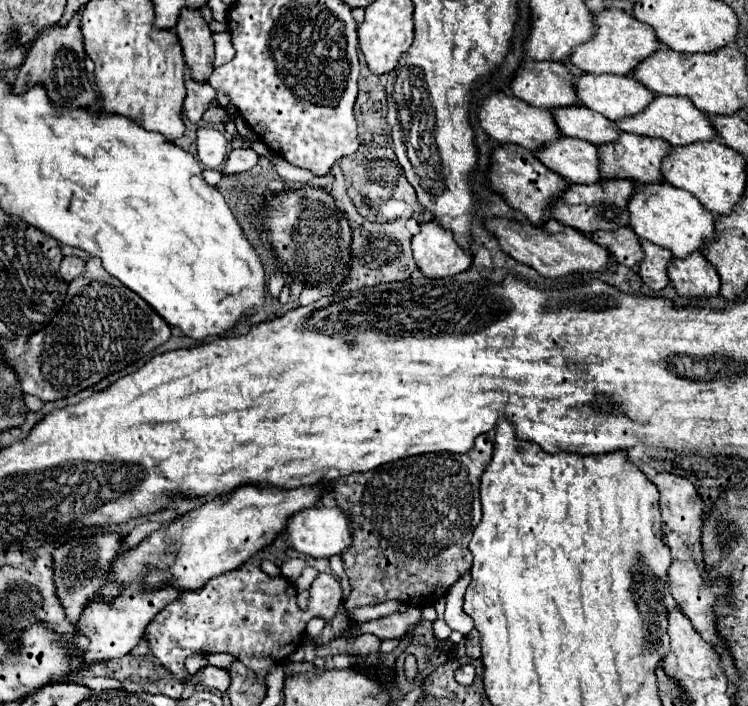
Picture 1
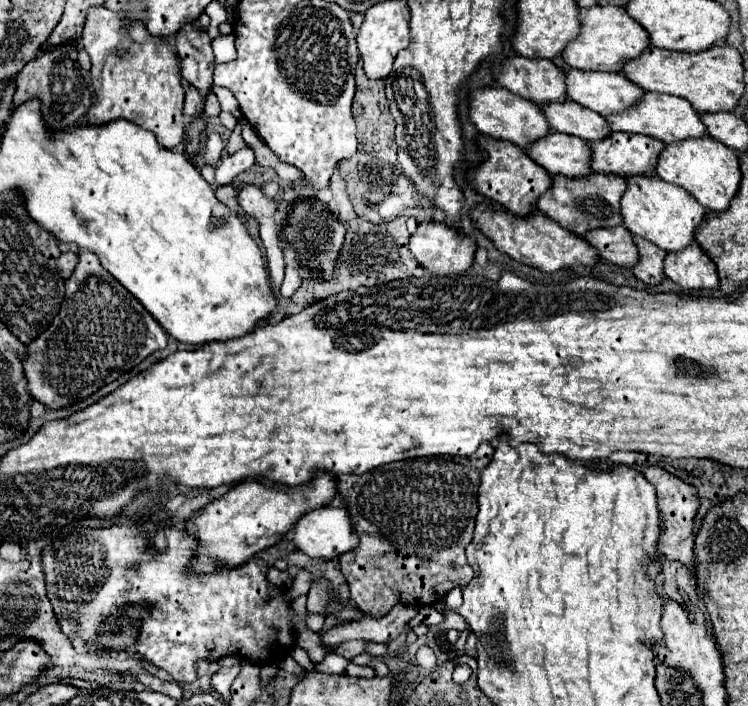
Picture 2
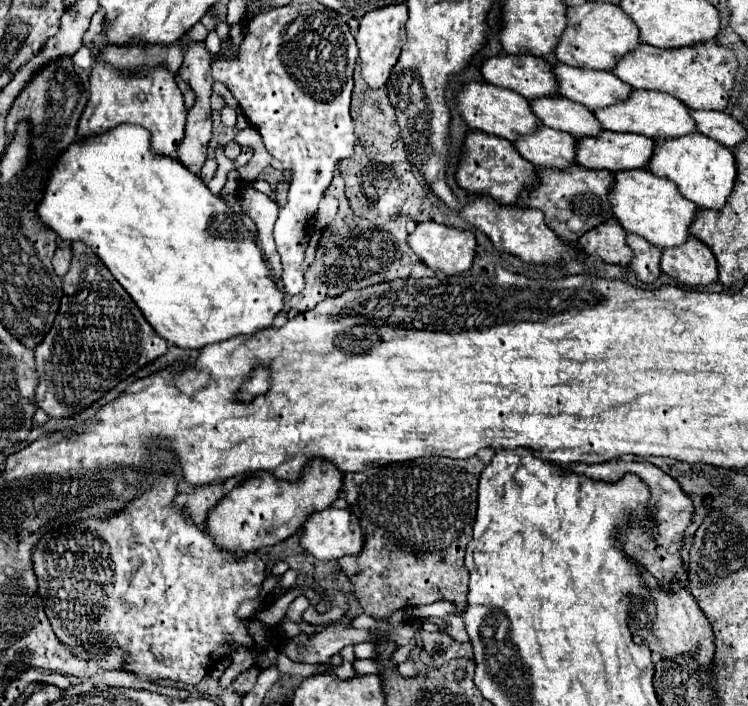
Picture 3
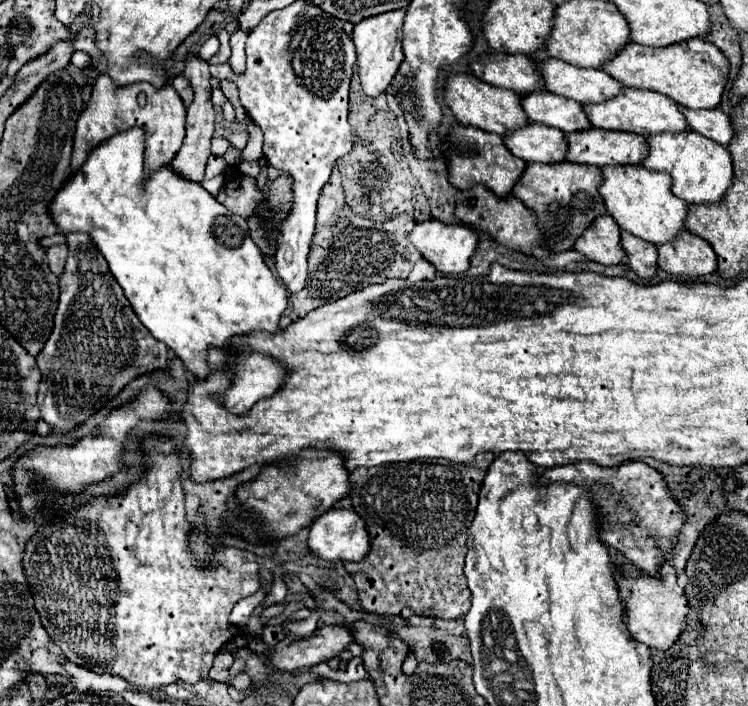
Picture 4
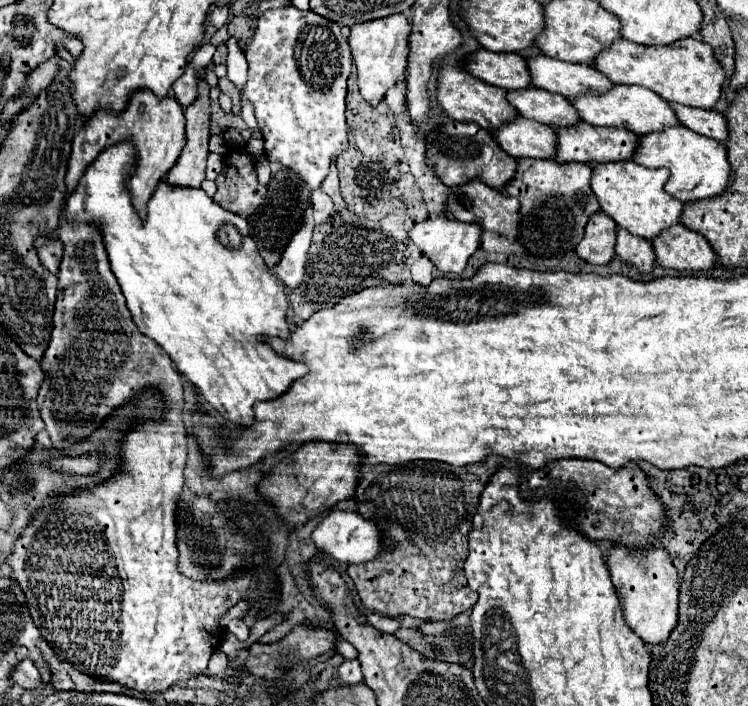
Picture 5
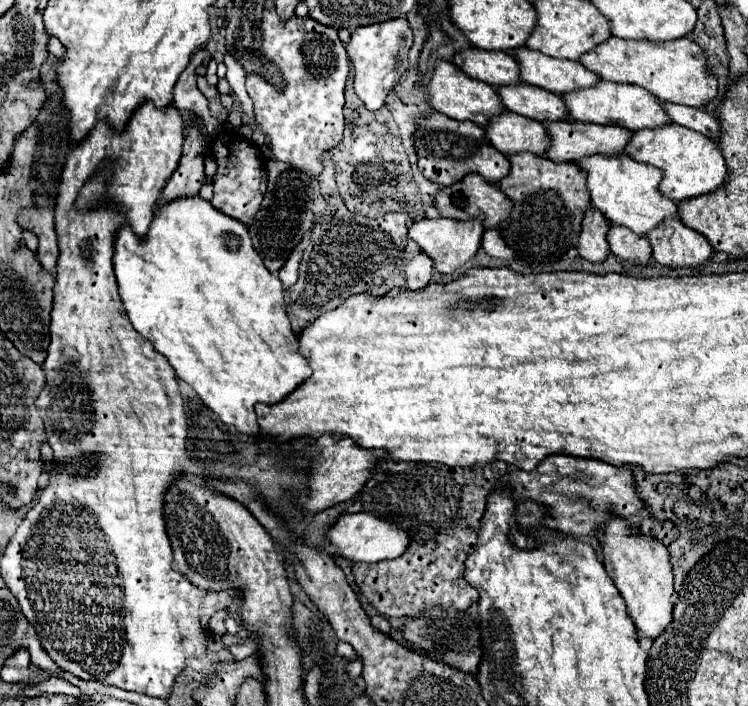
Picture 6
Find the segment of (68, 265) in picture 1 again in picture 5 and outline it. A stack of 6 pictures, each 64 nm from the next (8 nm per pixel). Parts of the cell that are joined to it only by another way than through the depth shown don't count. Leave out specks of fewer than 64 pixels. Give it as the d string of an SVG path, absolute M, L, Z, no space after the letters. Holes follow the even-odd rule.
M54 240L46 246L42 246L38 250L40 254L40 260L42 264L52 272L52 274L58 274L58 268L60 268L60 262L62 262L62 256L64 256L64 244L60 240Z

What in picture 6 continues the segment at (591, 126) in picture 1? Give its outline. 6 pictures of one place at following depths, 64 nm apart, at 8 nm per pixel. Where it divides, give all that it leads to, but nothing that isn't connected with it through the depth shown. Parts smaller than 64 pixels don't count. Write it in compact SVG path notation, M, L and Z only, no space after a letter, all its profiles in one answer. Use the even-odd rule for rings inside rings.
M520 84L520 86L502 86L498 88L502 104L520 116L538 120L538 122L552 122L552 120L568 120L568 110L564 100L558 94L548 90Z

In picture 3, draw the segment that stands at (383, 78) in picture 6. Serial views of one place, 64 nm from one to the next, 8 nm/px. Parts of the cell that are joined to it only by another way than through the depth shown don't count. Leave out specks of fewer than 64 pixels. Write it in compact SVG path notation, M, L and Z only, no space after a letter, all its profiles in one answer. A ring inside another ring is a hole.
M388 4L384 8L376 8L372 12L366 12L366 16L360 20L360 28L356 32L356 44L362 60L362 76L370 88L380 88L386 84L400 56L400 50L406 42L406 28L404 28L406 20L408 20L406 4Z

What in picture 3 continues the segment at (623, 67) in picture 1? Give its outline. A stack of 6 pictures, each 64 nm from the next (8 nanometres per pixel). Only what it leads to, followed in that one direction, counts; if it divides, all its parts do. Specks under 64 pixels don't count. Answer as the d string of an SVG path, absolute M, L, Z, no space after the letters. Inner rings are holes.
M586 2L582 6L570 6L568 28L556 46L556 58L568 66L614 70L616 64L632 50L640 46L640 30L620 6L604 2Z

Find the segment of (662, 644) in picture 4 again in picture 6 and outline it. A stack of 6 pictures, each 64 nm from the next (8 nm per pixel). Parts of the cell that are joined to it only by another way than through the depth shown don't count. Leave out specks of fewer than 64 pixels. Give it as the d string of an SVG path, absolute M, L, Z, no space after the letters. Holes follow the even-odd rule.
M622 518L610 520L598 534L604 550L604 566L614 580L620 596L626 602L626 612L636 624L636 630L646 638L656 640L672 622L672 610L678 600L674 590L674 570L668 550L650 534L632 530Z

